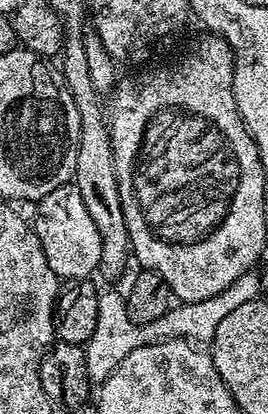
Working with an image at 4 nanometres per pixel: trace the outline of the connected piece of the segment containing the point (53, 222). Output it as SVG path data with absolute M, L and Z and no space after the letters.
M69 183L55 188L36 203L35 209L36 217L32 219L32 226L42 243L46 261L56 277L62 281L91 278L99 270L101 236L76 185Z

